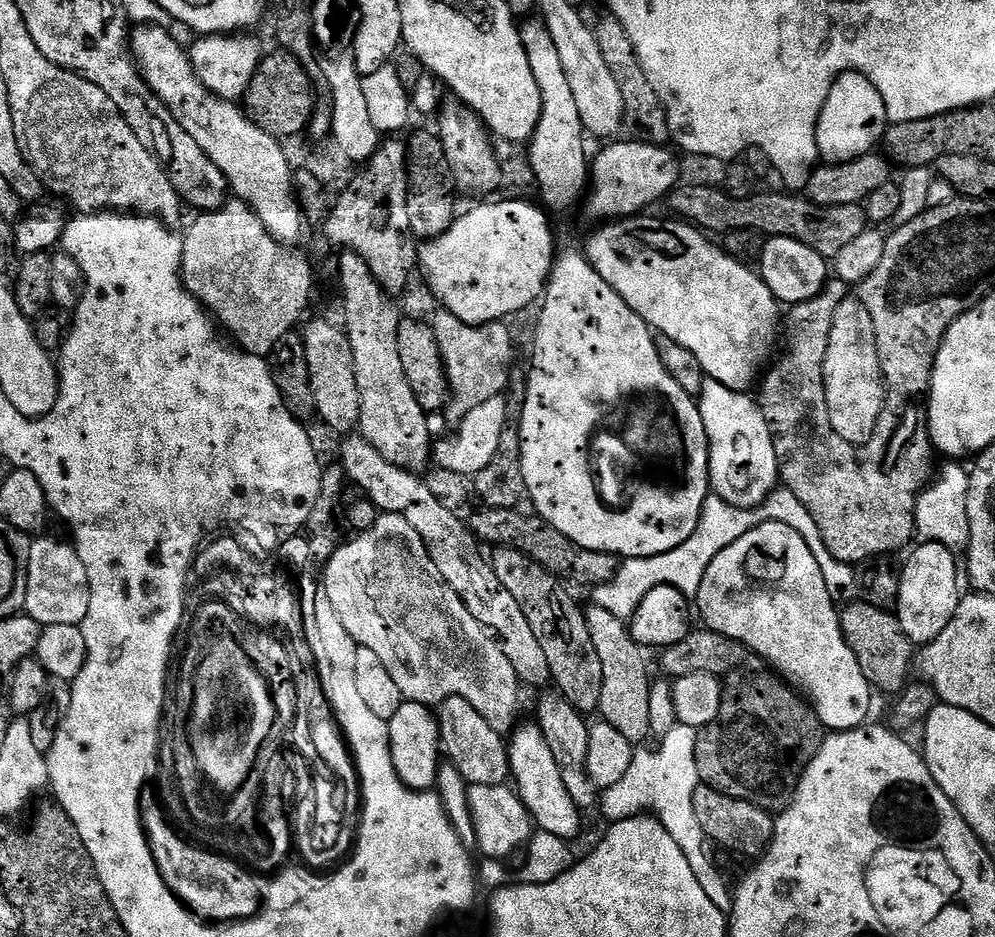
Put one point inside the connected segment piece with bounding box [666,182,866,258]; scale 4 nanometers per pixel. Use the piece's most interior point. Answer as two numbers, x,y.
826,230

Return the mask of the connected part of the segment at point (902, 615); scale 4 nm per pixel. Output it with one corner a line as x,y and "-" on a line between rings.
938,542
919,543
900,570
900,586
896,607
896,617
909,641
916,646
923,646
934,640
949,625
949,620
956,613
960,592
958,582
957,555
948,547

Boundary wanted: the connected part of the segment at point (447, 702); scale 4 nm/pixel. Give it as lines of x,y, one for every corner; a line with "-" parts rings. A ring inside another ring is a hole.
446,698
438,705
438,723
440,725
440,742
447,759
455,765
469,784
478,786
507,785
510,780
512,767
508,761
508,745
501,733
495,732
466,702
466,698

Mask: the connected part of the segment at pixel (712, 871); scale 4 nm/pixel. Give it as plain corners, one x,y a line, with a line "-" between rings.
678,722
670,734
659,737
657,744
660,745
653,752
648,746
637,747
632,754
630,770
622,774
620,781
608,784
605,792
603,789
598,808
599,811
612,812
613,821
628,820
631,816
644,813
655,816
662,826
666,826
670,838
678,842
682,854
686,854
686,862
690,862
690,870
694,870
710,902
728,914
732,910
733,889
730,884
728,888
723,874
712,865
708,857
709,845
705,843
706,837
698,823
698,814
694,814
694,790
701,787
696,761
696,733
697,729

